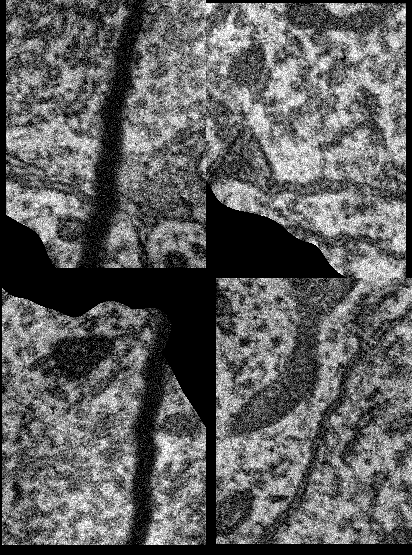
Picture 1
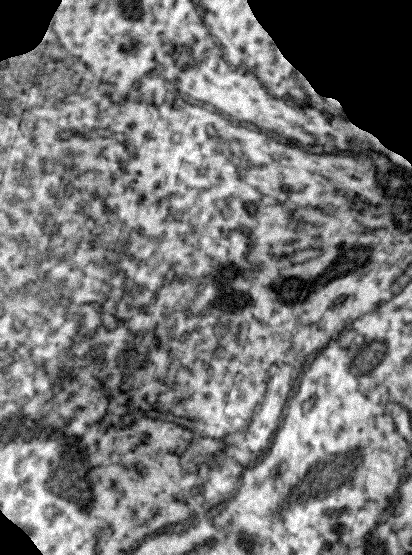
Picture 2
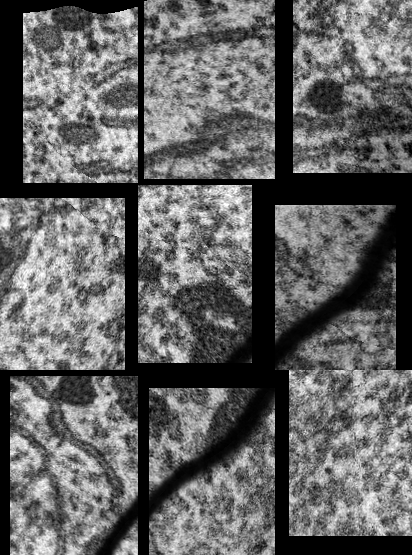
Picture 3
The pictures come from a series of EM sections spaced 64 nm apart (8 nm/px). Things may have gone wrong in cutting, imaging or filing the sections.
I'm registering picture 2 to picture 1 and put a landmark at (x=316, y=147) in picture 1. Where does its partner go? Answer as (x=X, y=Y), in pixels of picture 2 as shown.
(x=308, y=175)

